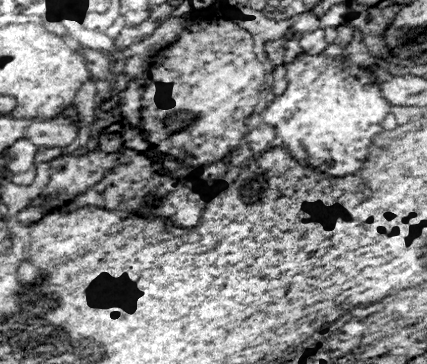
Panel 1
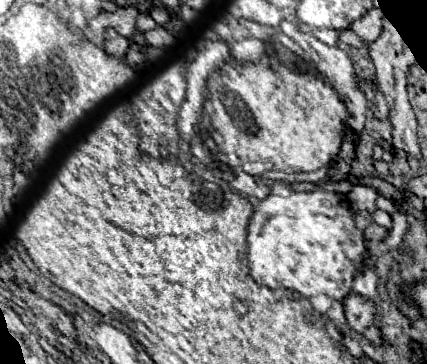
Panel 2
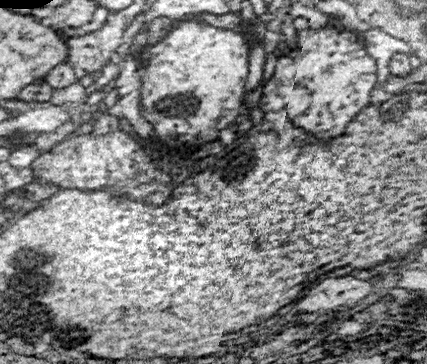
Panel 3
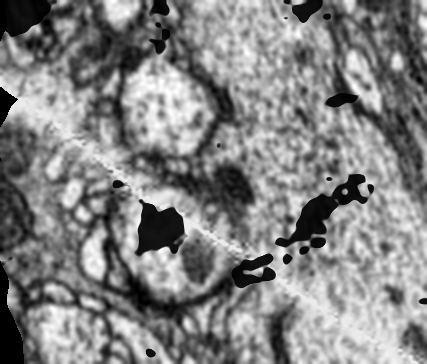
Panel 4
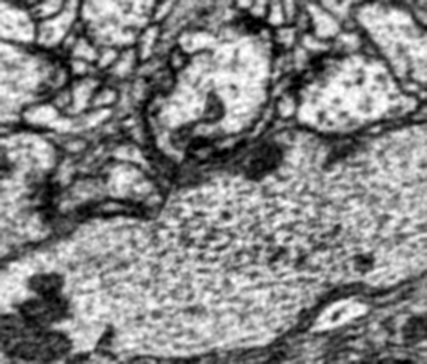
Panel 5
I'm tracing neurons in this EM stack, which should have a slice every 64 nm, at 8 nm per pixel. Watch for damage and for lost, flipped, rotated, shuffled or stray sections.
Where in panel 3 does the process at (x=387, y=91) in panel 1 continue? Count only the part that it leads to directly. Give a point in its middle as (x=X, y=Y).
(x=399, y=64)

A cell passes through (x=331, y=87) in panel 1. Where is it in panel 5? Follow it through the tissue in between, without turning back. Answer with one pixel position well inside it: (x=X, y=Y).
(x=336, y=98)

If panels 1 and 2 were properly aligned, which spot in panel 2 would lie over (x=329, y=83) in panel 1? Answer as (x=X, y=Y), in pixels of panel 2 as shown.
(x=330, y=230)

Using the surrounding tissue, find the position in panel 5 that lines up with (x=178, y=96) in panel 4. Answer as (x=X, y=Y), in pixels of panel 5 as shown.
(x=351, y=114)

